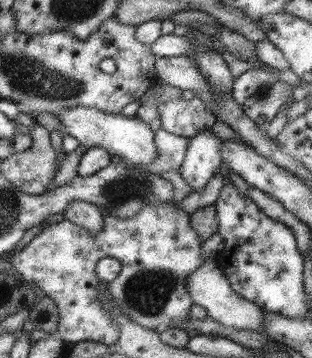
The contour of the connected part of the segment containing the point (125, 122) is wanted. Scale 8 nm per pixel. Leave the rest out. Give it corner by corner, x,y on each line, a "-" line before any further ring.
74,105
72,108
60,109
56,118
64,126
64,134
76,138
80,146
85,146
87,149
102,148
110,155
128,161
129,164
147,165
156,157
154,132
136,116
125,117
120,113
102,112
96,108

